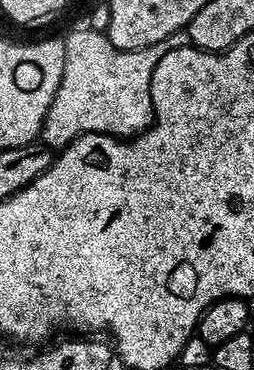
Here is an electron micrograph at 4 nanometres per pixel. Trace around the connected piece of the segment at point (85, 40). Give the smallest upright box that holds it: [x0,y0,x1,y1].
[39,29,189,151]

